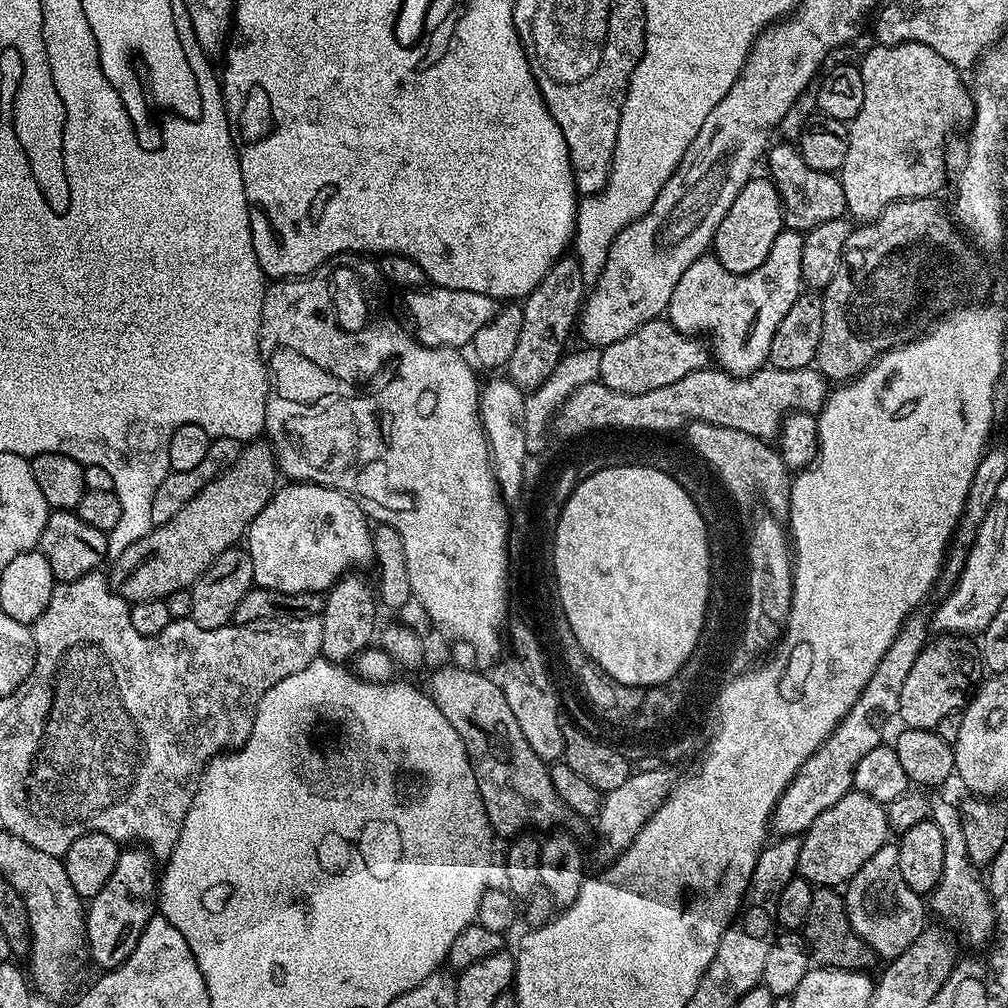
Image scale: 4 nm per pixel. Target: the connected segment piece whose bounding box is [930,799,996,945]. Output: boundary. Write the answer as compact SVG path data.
M933 799L930 804L930 818L934 826L942 830L944 843L942 878L930 893L931 911L933 908L945 920L945 925L953 924L970 943L987 945L996 935L996 908L992 904L987 883L976 873L979 872L977 865L973 864L972 859L966 854L966 837L962 834L959 807L948 800Z

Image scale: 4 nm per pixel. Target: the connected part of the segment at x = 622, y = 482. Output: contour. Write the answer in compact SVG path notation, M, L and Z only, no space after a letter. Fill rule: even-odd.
M637 469L605 470L598 476L591 476L587 483L566 502L562 525L558 530L556 565L558 569L558 594L564 595L566 619L572 620L574 635L580 636L582 650L587 650L590 658L598 661L598 666L606 669L606 674L620 676L627 684L653 684L664 680L664 676L674 674L676 664L688 656L692 640L696 640L696 628L700 628L700 608L704 608L704 580L708 580L708 568L704 568L704 538L700 524L694 518L691 506L686 506L686 497L662 475L653 471Z

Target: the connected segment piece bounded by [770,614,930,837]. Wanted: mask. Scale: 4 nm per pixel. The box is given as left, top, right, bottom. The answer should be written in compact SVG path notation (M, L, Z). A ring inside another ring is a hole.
M913 614L904 621L890 650L882 654L882 662L878 662L874 674L870 674L870 682L866 682L858 702L854 702L846 718L842 718L840 725L829 734L826 742L822 742L817 752L806 758L806 762L800 767L798 774L794 774L792 783L776 803L770 825L775 835L801 835L819 814L834 806L839 798L853 789L852 779L858 762L862 762L862 758L866 758L866 754L870 754L874 746L885 743L884 723L891 716L893 719L900 711L898 698L902 698L902 685L906 682L906 674L910 674L918 654L929 643L928 632L930 633L929 621L925 617L923 620L920 614Z

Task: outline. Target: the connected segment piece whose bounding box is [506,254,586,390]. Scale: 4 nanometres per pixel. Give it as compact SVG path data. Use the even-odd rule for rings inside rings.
M565 254L549 270L546 278L538 282L536 289L523 297L522 334L518 334L518 346L514 346L514 354L510 354L510 362L506 366L508 379L523 390L533 390L541 381L549 378L554 366L562 362L563 356L560 355L564 352L568 331L577 327L585 299L586 281L582 266L575 255Z

